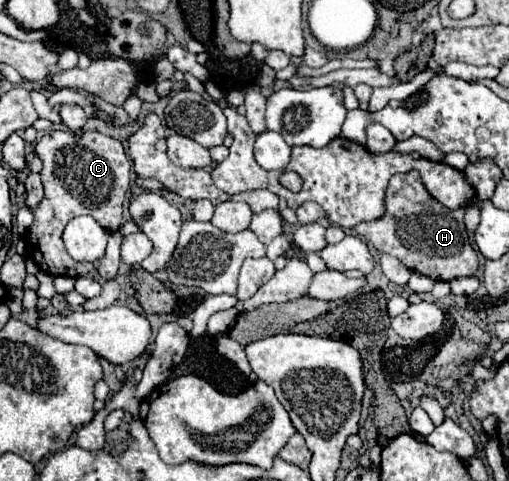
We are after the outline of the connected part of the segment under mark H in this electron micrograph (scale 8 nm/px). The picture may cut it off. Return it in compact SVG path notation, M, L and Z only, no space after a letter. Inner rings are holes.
M412 169L410 173L396 173L390 179L386 189L386 213L380 219L358 223L352 231L366 237L378 251L398 257L410 271L438 281L452 281L456 277L474 275L478 269L478 255L464 227L464 213L472 205L476 205L476 197L456 211L446 209L440 201L430 197L420 173Z

